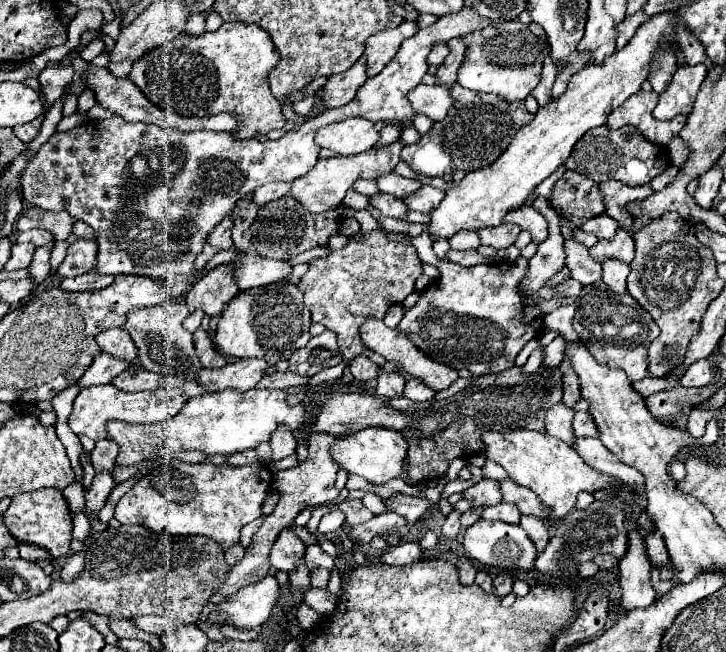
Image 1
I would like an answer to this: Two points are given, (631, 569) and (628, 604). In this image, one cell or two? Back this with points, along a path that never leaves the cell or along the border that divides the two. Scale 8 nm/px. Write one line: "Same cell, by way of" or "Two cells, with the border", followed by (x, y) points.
Same cell, by way of (636, 587)

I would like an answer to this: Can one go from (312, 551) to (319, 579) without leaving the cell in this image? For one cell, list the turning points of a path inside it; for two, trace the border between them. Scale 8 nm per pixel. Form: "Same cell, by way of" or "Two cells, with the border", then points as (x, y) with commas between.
Two cells, with the border (310, 571), (316, 567), (326, 568), (327, 570), (330, 570)

